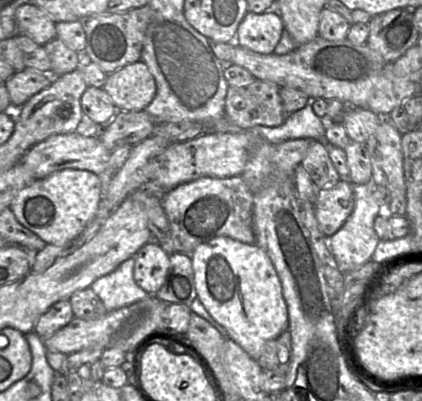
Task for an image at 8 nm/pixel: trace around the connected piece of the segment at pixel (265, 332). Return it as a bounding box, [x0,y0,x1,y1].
[191,236,289,362]

